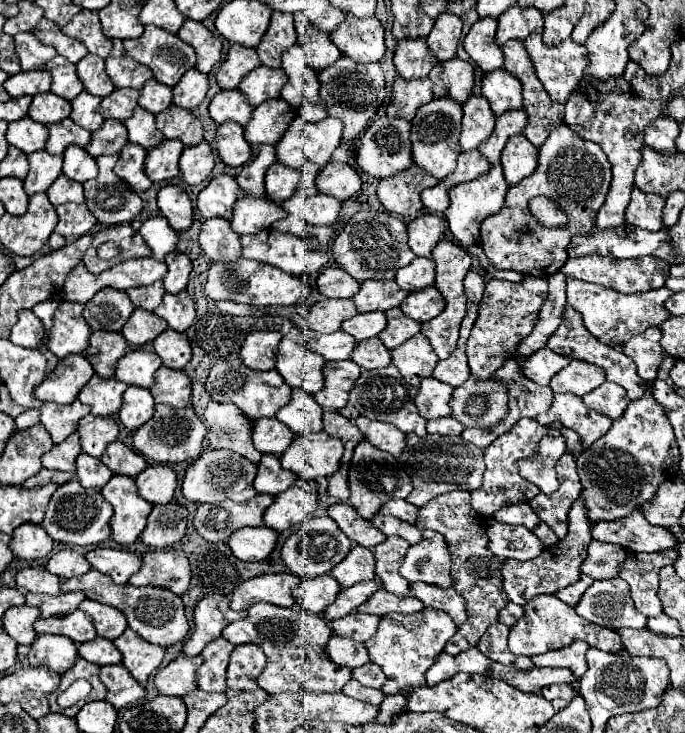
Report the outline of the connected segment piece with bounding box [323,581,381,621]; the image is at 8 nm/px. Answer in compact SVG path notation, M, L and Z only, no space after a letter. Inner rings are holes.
M363 581L363 583L357 583L353 587L347 587L347 589L341 589L337 599L325 609L323 613L323 619L325 621L335 621L335 619L341 619L349 613L353 613L377 587L381 587L377 581Z

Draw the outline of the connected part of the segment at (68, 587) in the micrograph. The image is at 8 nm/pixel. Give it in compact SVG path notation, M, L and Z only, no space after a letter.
M91 569L89 573L85 573L81 577L65 579L61 583L61 591L77 591L77 589L81 589L89 599L103 601L107 605L115 605L119 611L125 613L129 627L149 643L169 647L169 645L181 641L189 633L189 623L187 623L187 617L185 617L183 601L181 601L179 595L171 593L169 589L133 587L129 583L117 585L117 583L113 583L113 579L109 575L103 575L103 573L95 571L95 569Z

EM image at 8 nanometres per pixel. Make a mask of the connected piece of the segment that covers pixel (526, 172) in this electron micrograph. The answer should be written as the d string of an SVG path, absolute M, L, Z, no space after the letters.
M523 133L513 135L501 153L501 165L507 183L515 185L523 177L529 177L537 167L537 157L539 149Z

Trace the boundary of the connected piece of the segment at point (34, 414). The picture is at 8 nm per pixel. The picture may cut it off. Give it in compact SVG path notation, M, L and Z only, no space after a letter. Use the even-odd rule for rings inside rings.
M27 409L25 413L21 413L17 419L17 429L27 429L27 427L33 427L39 423L39 411L37 409Z

